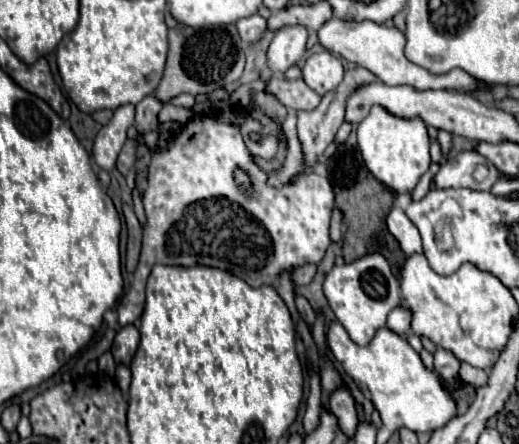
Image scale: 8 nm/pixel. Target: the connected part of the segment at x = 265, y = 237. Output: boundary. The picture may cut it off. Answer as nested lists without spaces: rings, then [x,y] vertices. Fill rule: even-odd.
[[[242,107],[234,109],[234,121],[224,123],[216,117],[216,113],[204,113],[194,115],[174,137],[168,141],[168,147],[160,147],[160,133],[158,131],[146,131],[140,139],[128,139],[118,155],[118,171],[122,175],[128,175],[128,171],[134,167],[136,149],[140,145],[148,147],[152,151],[152,163],[150,163],[150,175],[148,185],[144,189],[144,209],[146,209],[146,229],[142,239],[142,255],[140,263],[134,271],[134,281],[130,283],[130,289],[118,303],[118,319],[120,325],[136,323],[142,317],[144,303],[146,303],[146,279],[150,277],[150,271],[156,263],[162,265],[206,265],[206,267],[218,267],[224,269],[240,279],[246,279],[248,285],[260,287],[266,283],[274,283],[274,279],[282,271],[290,271],[294,267],[306,265],[306,263],[320,263],[326,249],[330,247],[330,213],[334,207],[334,191],[330,187],[330,181],[318,173],[298,173],[292,177],[292,181],[284,183],[282,187],[270,187],[268,171],[262,171],[252,151],[246,147],[244,137],[240,133],[240,125],[244,121]],[[234,167],[242,167],[252,173],[256,183],[254,201],[242,195],[234,183],[232,171]]]

